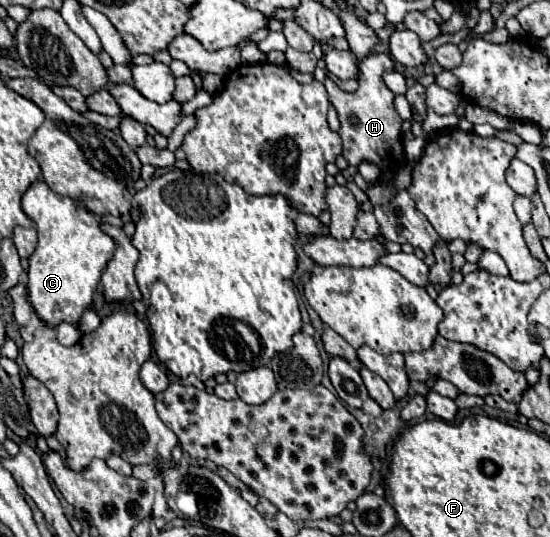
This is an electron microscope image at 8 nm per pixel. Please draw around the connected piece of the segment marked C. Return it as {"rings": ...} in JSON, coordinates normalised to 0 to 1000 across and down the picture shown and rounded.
{"rings":[[[65,335],[44,358],[40,391],[62,410],[69,428],[69,458],[55,477],[51,499],[51,559],[87,607],[98,611],[109,600],[138,603],[164,570],[211,454],[182,428],[178,406],[153,380],[95,358],[80,335]]]}

